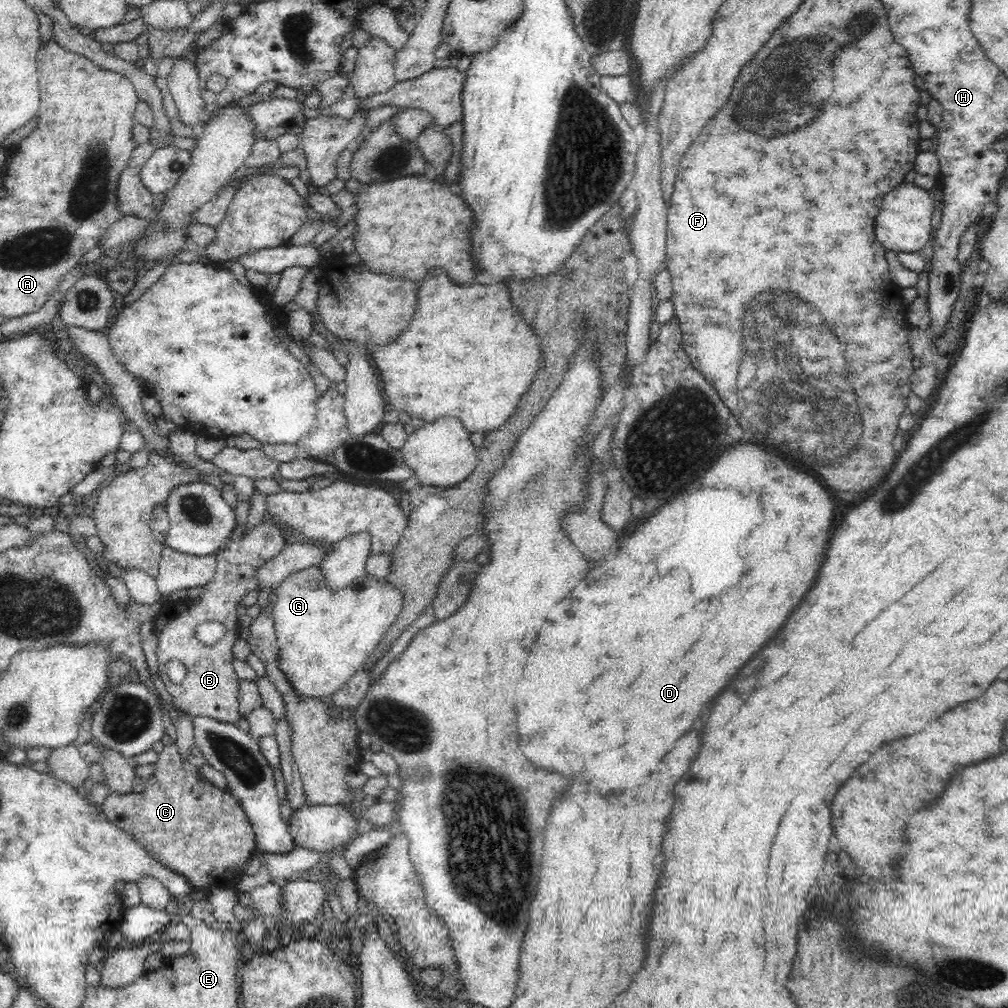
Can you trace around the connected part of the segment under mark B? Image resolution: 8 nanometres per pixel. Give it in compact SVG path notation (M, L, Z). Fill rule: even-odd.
M264 518L259 526L256 526L246 537L238 537L234 542L228 544L228 548L224 548L217 556L216 571L213 574L212 580L203 586L203 591L196 603L189 601L180 601L172 606L164 606L162 612L158 613L156 619L153 620L154 633L157 638L157 661L158 675L164 682L170 696L174 698L174 704L182 713L187 713L192 716L206 716L218 720L220 722L228 722L228 724L236 725L239 720L246 718L240 709L238 709L238 677L234 673L232 661L235 660L232 654L232 647L240 638L238 631L238 620L236 616L236 604L242 601L242 596L256 590L256 579L254 572L263 566L268 560L275 558L287 545L286 538L281 529L268 518ZM207 621L217 621L225 624L226 634L215 645L211 647L204 646L198 642L194 635L194 628L198 624ZM171 660L178 660L184 664L186 673L184 680L179 684L172 683L166 670L166 664Z

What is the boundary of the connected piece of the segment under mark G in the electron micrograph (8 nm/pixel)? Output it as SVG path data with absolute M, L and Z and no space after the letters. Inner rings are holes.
M318 566L292 572L273 593L273 626L278 643L276 663L292 685L296 697L332 695L363 668L402 610L402 595L385 580L362 575L350 586L330 591Z

